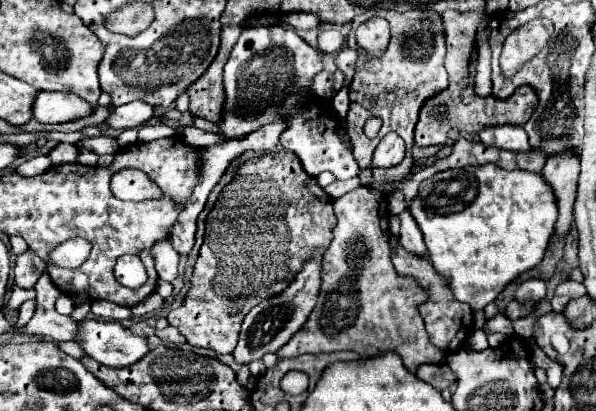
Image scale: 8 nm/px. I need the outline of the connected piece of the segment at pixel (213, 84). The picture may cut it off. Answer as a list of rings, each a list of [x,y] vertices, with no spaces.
[[[225,26],[221,32],[221,46],[219,54],[215,56],[215,62],[207,68],[207,74],[199,78],[199,82],[193,82],[187,88],[189,94],[189,112],[195,116],[201,116],[211,122],[219,122],[219,114],[223,110],[223,66],[229,58],[231,48],[235,46],[241,26]]]

